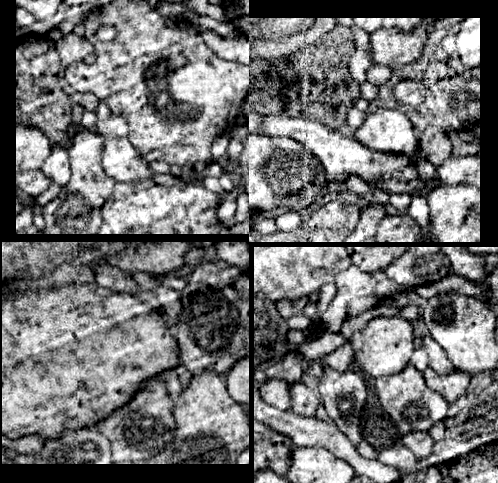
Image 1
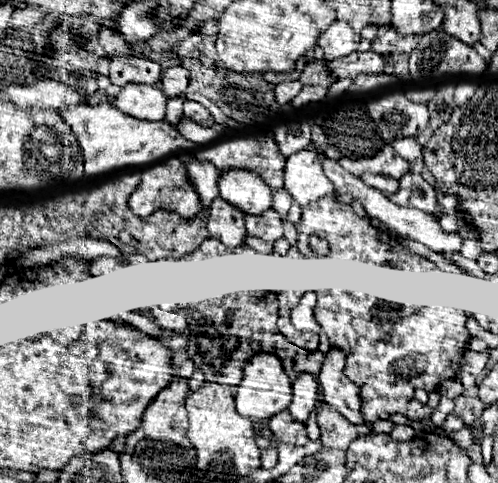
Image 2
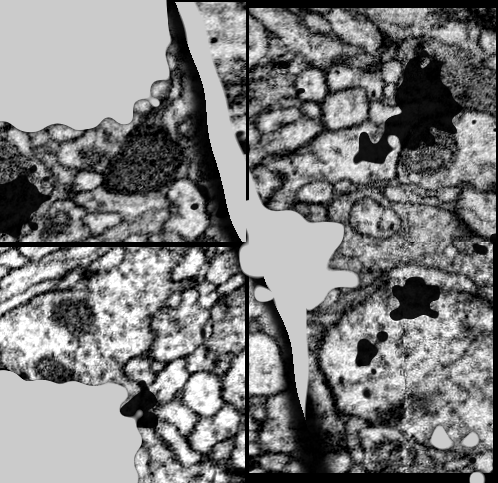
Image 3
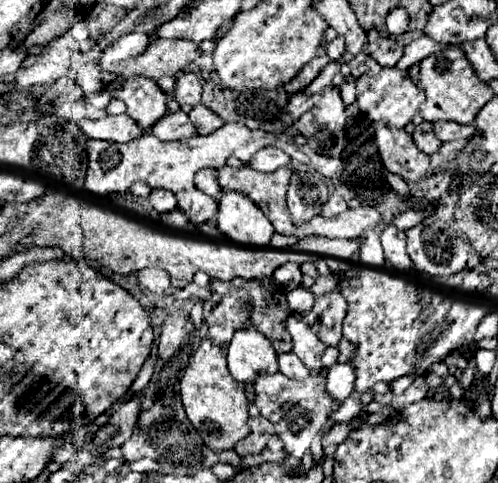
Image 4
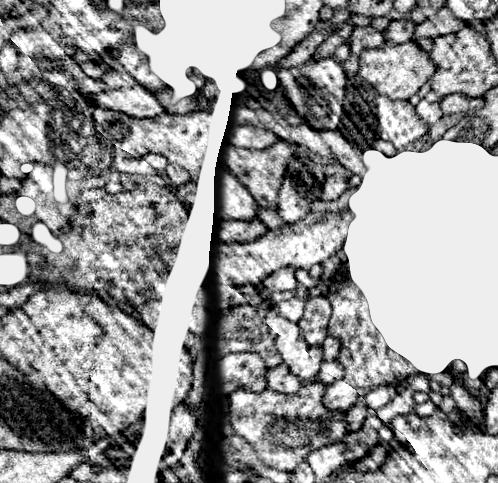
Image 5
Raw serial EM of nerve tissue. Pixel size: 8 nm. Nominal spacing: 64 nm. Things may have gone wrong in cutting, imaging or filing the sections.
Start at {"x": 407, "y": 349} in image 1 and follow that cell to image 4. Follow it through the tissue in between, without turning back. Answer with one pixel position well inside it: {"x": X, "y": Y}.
{"x": 390, "y": 98}

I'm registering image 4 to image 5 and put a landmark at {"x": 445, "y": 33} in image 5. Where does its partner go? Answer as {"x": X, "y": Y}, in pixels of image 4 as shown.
{"x": 433, "y": 55}

